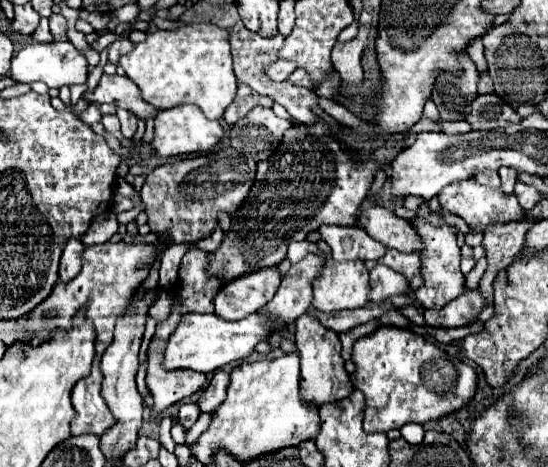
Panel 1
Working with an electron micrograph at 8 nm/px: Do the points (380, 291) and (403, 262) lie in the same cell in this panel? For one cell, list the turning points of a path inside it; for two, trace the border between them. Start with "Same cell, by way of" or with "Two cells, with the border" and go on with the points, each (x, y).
Two cells, with the border (378, 264), (386, 265), (387, 267), (390, 267), (391, 269), (398, 271), (399, 273), (401, 273), (401, 275), (404, 275), (409, 280), (411, 291)

